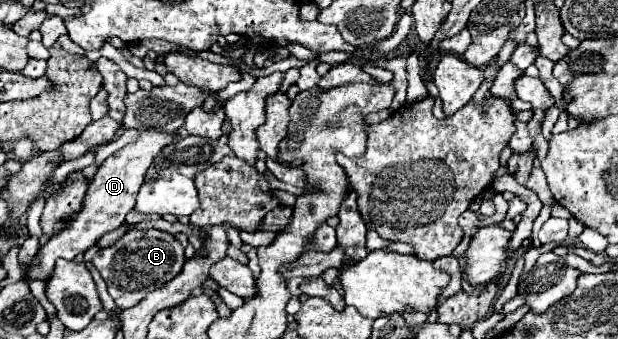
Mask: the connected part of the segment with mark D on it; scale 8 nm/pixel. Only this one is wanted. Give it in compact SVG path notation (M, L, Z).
M143 131L135 143L125 145L115 155L107 157L103 161L103 165L99 167L99 171L93 175L93 179L89 183L89 189L85 193L81 209L75 211L65 221L65 227L59 229L59 233L55 233L45 245L39 247L39 251L33 255L33 259L31 259L31 263L29 263L27 271L25 271L23 281L25 283L33 283L33 281L49 279L49 275L51 275L51 271L55 267L55 261L59 257L71 261L75 255L81 255L91 245L95 245L105 233L117 229L125 221L125 215L135 207L135 197L137 197L137 191L139 191L139 187L143 183L143 177L145 177L149 165L153 163L157 153L165 145L169 145L171 141L173 139L167 133Z

